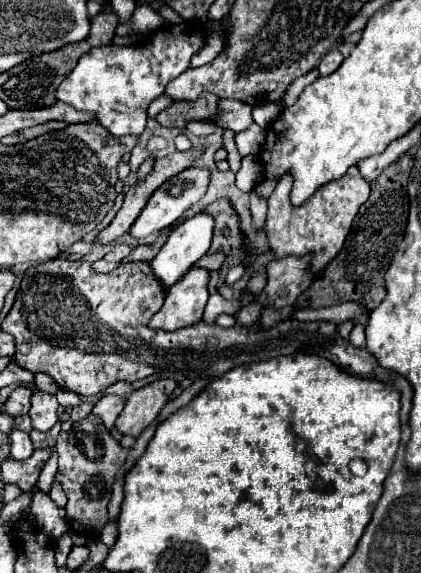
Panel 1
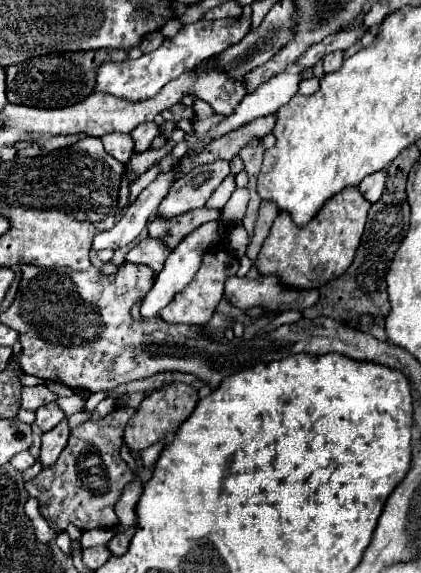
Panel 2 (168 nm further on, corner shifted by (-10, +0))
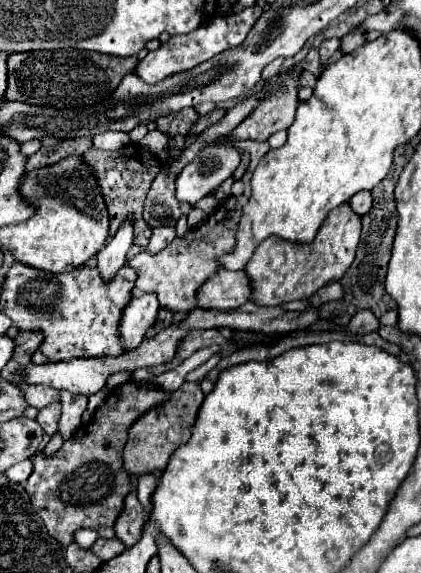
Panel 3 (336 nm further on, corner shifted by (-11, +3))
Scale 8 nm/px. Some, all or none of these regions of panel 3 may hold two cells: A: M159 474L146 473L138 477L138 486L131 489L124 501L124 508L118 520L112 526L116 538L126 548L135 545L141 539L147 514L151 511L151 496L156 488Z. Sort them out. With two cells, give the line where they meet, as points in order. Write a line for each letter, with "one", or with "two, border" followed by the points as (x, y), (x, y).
A: two, border (136, 488), (138, 501), (147, 513)

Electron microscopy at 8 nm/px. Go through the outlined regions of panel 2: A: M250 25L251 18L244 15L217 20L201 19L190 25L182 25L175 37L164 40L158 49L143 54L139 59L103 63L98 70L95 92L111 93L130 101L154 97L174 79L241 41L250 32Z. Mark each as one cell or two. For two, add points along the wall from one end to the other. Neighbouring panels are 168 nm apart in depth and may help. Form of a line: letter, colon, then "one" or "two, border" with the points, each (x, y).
A: one

